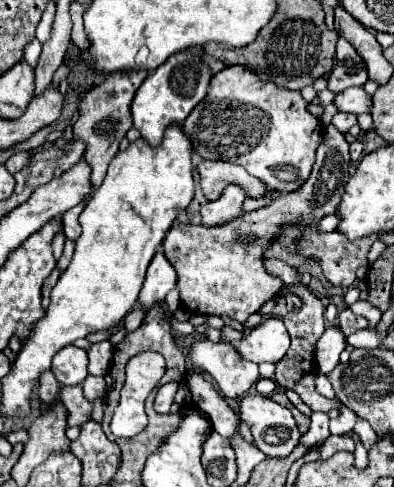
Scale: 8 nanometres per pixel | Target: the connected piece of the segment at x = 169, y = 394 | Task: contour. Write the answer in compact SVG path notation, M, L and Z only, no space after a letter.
M172 381L172 383L168 383L168 385L162 387L164 393L160 391L160 395L156 395L156 411L158 411L158 413L168 413L168 411L170 411L170 407L172 407L172 403L174 403L176 387L178 387L178 383Z

